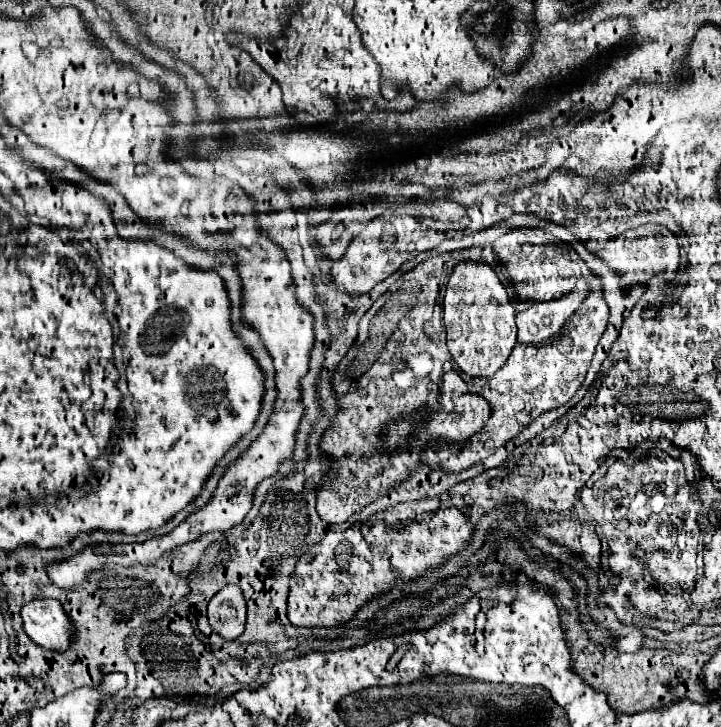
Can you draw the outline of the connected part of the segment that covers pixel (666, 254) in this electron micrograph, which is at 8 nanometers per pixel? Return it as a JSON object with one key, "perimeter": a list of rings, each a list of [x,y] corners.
{"perimeter":[[[653,237],[653,239],[641,239],[641,241],[627,241],[627,239],[613,239],[613,241],[601,241],[593,243],[589,249],[607,265],[617,269],[617,275],[623,275],[621,279],[621,289],[629,289],[633,285],[647,285],[651,277],[661,275],[665,283],[673,283],[675,275],[681,265],[681,255],[679,255],[679,245],[675,243],[675,237]]]}

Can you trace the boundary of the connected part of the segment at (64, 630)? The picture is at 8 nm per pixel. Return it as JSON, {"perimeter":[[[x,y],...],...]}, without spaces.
{"perimeter":[[[33,599],[21,609],[23,631],[45,649],[65,651],[71,645],[73,629],[63,607],[55,599]]]}

